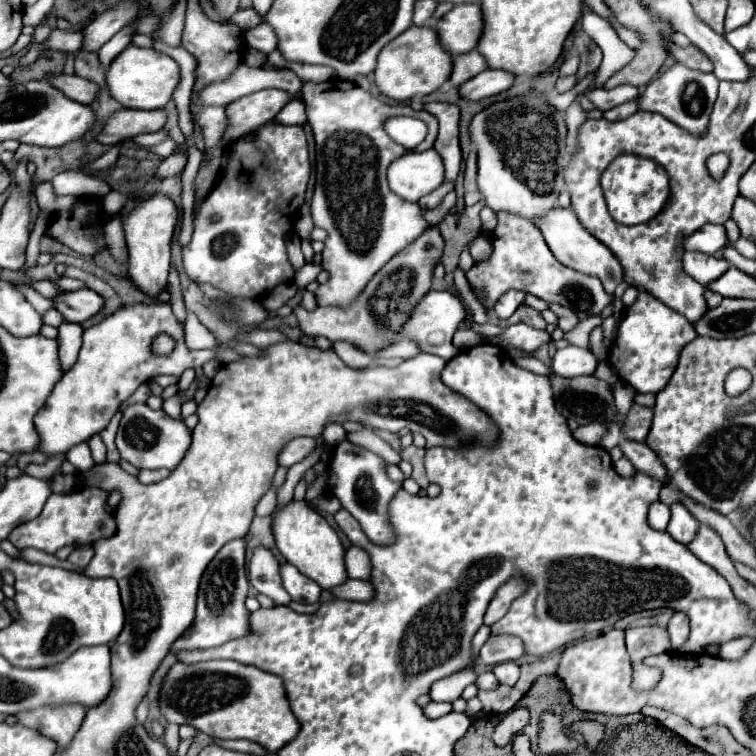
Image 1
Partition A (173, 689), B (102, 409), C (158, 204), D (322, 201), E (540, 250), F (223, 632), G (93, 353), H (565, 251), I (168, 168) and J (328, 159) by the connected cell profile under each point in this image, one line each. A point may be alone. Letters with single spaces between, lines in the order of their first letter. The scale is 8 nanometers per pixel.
A
B G
C
D J
E
F
H
I

